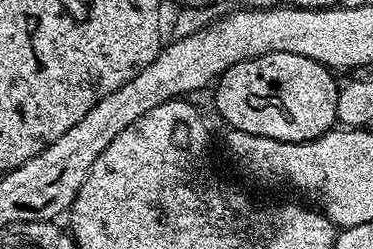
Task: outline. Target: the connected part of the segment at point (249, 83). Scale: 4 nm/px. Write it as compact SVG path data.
M273 54L270 56L250 56L243 64L235 64L218 77L216 88L216 108L220 116L232 130L239 130L251 136L265 136L282 142L306 142L330 131L330 122L336 120L336 98L338 84L328 80L330 69L324 64L313 64L305 56Z

